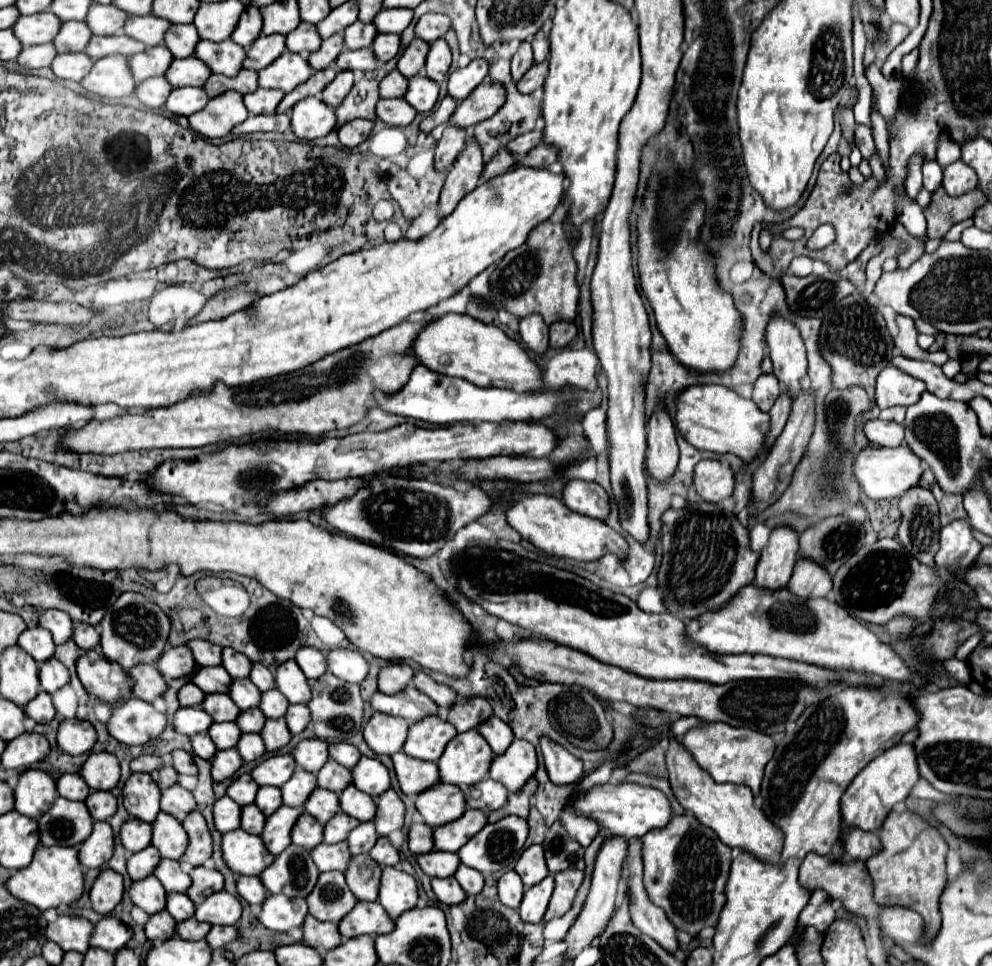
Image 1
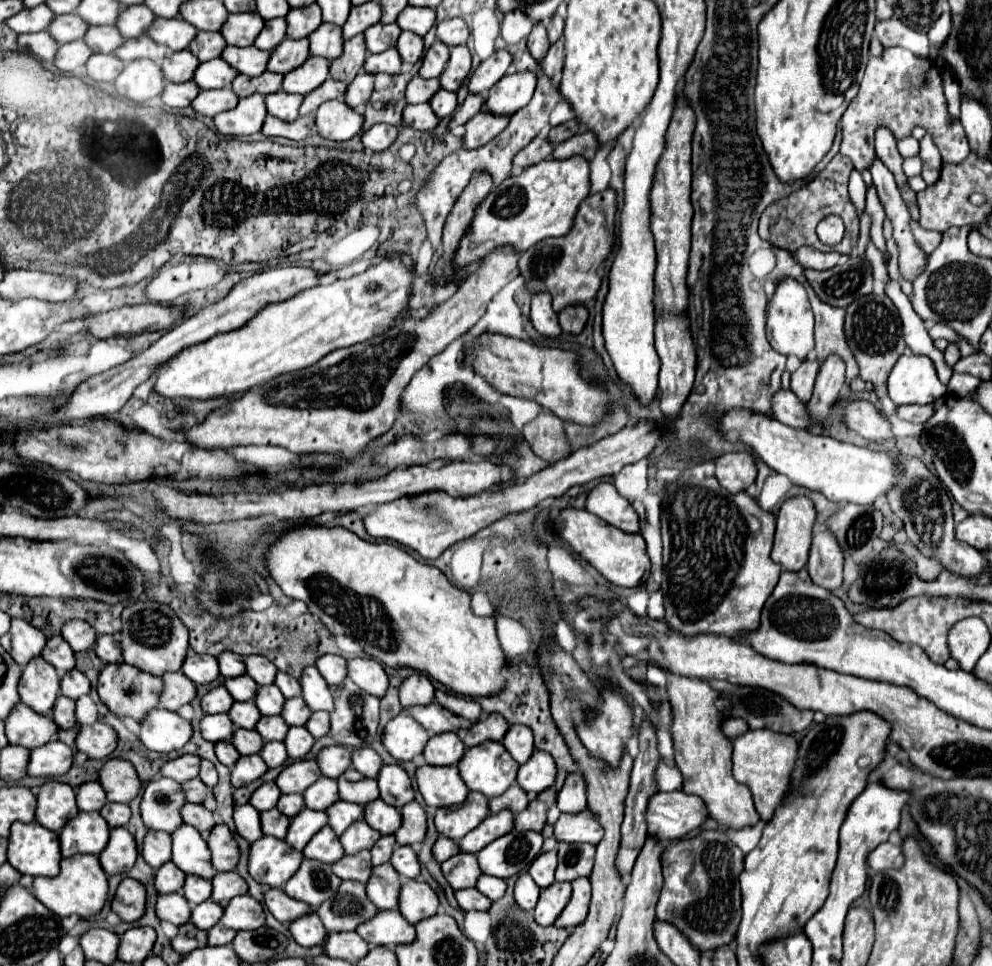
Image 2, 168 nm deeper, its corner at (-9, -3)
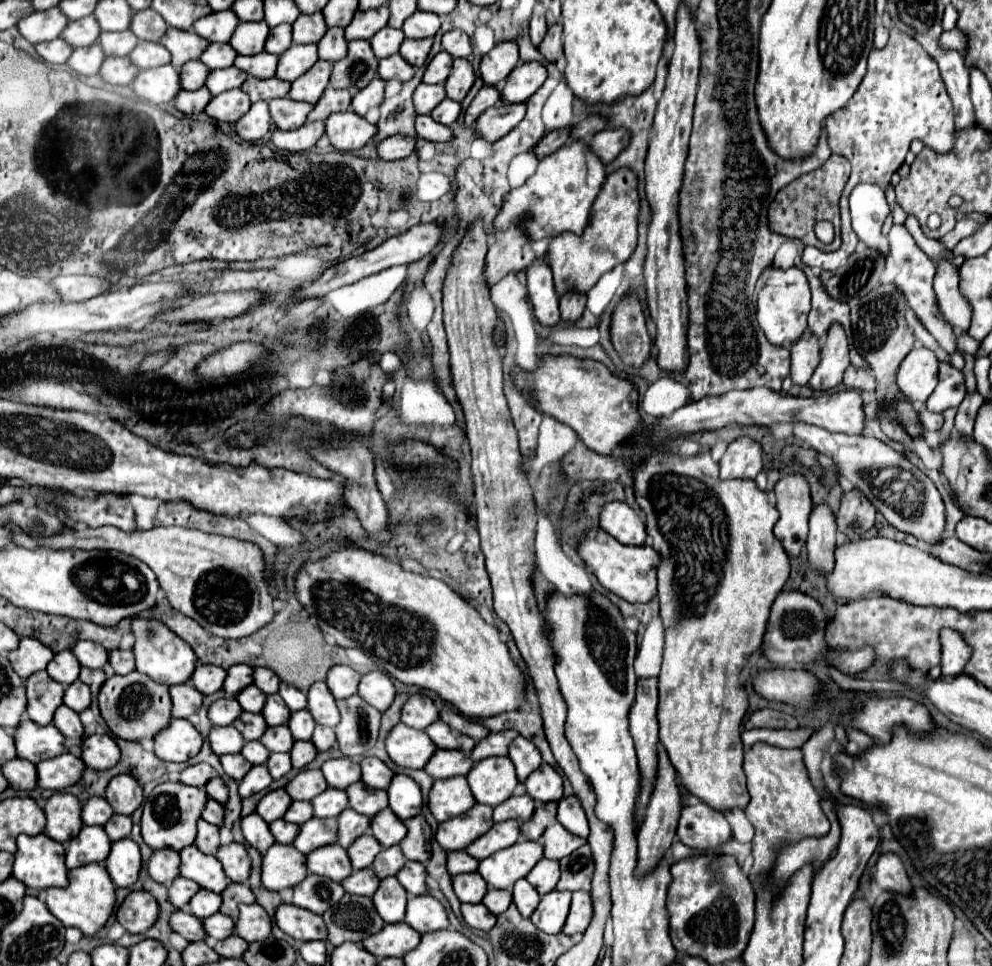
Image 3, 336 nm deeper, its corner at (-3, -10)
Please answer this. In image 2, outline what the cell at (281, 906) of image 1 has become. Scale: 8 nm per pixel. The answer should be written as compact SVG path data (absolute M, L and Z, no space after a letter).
M310 912L302 918L288 922L288 930L300 946L314 946L314 944L324 942L324 938L326 938L326 928L322 926L316 912Z

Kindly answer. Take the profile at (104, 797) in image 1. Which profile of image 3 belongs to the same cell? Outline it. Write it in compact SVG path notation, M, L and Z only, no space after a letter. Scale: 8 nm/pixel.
M114 815L106 825L104 825L108 837L112 841L120 841L120 839L126 839L130 837L130 831L132 831L132 819L126 817L126 815Z

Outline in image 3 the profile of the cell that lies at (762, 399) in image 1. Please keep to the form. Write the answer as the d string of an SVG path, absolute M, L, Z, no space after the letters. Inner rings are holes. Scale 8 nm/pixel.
M794 423L794 437L802 443L808 443L820 455L832 457L832 463L840 469L840 475L848 479L856 489L860 489L896 529L918 537L926 545L936 543L944 537L942 497L934 483L922 471L918 471L918 467L912 465L904 453L890 449L884 441L876 437L830 433L806 423ZM886 467L898 467L900 471L894 473Z

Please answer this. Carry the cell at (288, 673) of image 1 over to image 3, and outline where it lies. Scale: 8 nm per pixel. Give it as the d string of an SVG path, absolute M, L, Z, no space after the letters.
M314 683L308 691L308 711L312 713L318 725L336 727L340 723L340 713L336 707L336 699L328 691L326 683Z

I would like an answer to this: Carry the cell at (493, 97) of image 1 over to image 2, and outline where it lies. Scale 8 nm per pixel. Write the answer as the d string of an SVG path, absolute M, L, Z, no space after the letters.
M514 72L504 76L494 84L486 96L484 110L498 116L512 116L516 110L524 108L536 88L536 74L532 72Z

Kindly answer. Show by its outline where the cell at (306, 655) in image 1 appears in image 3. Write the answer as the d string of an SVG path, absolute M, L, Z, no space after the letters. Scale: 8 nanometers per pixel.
M336 665L328 671L328 689L332 691L332 695L336 699L346 699L350 695L354 695L358 691L358 683L360 683L360 673L354 671L348 665Z

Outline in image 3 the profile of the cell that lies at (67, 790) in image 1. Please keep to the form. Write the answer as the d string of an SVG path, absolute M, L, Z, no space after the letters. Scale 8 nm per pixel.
M90 797L88 801L84 801L82 805L82 819L84 825L106 825L108 819L114 815L112 807L108 805L108 801L104 797Z

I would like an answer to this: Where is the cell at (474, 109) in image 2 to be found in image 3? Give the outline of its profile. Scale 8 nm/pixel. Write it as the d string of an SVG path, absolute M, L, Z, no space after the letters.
M494 85L482 87L480 93L474 97L472 105L470 105L468 111L466 111L466 117L464 117L466 125L472 127L472 125L476 123L476 119L480 117L480 113L484 113L488 107L492 107L492 105L496 105L496 103L500 103L500 101L502 101L502 97L500 97L498 87L494 87Z

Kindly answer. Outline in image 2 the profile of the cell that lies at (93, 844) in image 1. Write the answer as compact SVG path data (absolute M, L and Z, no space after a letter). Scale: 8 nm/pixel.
M112 828L110 830L110 842L106 844L106 850L98 856L100 866L106 874L120 874L128 872L136 862L138 850L134 836L126 828Z

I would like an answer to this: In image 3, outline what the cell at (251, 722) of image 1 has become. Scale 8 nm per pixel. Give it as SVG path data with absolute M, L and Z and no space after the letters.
M286 725L268 727L260 741L268 751L280 751L280 753L290 753L290 749L294 745L294 737L292 737L292 733L288 733Z

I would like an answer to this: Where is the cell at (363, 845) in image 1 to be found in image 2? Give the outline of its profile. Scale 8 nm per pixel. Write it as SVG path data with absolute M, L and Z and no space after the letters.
M390 834L390 836L382 836L372 848L370 848L370 854L372 854L372 864L378 866L378 864L384 864L390 860L390 854L392 854L392 848L396 844L396 838Z

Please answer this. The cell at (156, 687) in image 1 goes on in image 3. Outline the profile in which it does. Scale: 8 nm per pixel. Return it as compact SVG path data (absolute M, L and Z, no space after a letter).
M188 683L170 687L170 695L174 703L172 717L190 717L202 707L202 699L204 699L204 695L194 685Z

